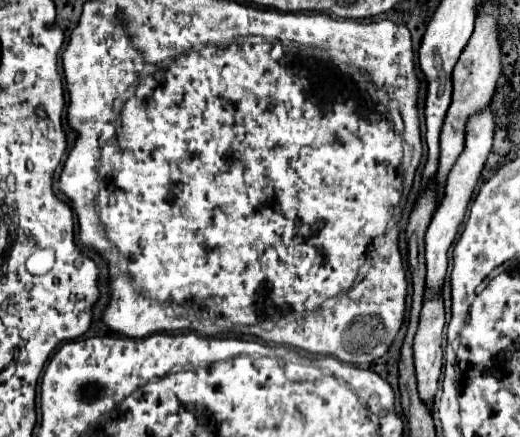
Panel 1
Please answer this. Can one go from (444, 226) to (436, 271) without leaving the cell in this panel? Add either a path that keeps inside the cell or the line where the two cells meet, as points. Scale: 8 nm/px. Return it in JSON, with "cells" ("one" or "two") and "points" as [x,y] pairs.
{"cells":"one","points":[[437,270]]}

